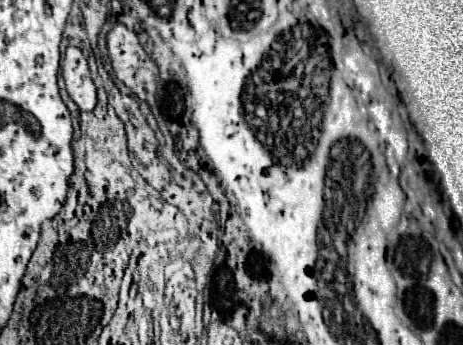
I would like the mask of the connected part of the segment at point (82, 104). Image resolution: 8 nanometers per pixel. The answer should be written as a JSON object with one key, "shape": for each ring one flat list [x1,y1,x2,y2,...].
{"shape":[[69,46,65,52,65,60,61,64,61,74,67,84,67,92,71,100,85,112,93,110,97,104,95,84,89,74,89,66,85,56,77,46]]}

